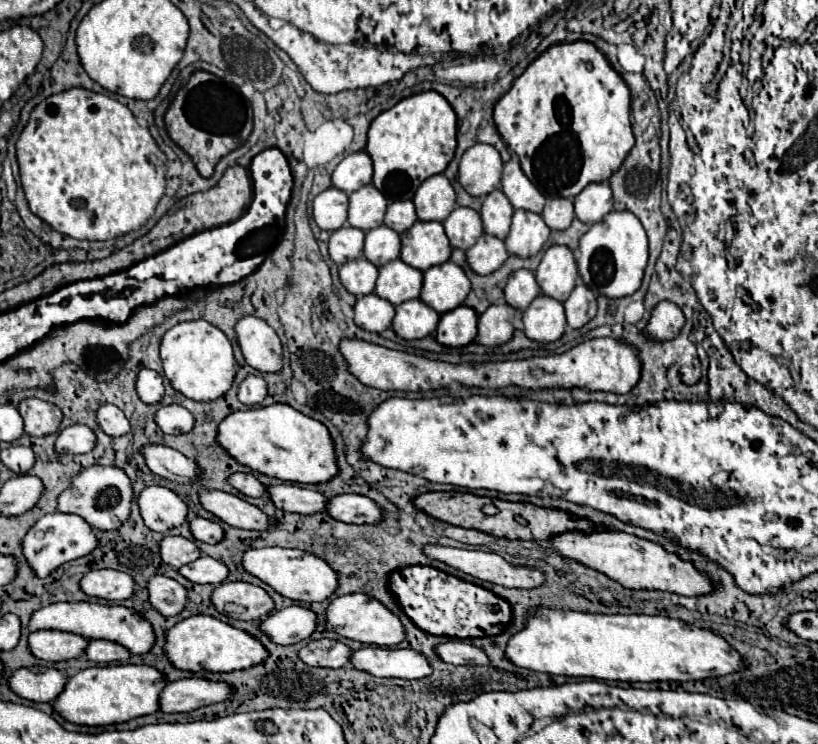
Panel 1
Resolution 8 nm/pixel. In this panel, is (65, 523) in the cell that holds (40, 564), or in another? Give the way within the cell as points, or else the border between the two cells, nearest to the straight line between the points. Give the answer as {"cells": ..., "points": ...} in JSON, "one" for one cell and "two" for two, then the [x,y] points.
{"cells":"one","points":[[55,544]]}

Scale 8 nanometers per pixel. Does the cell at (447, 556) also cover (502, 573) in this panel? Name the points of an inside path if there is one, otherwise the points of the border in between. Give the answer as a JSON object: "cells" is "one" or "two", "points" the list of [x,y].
{"cells":"one","points":[[475,559]]}

